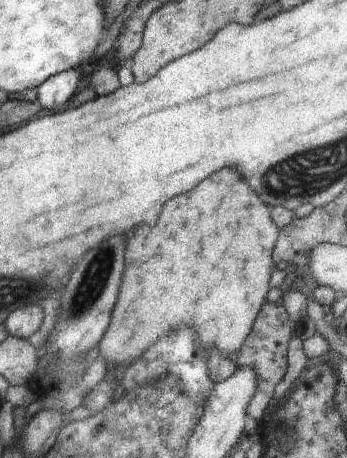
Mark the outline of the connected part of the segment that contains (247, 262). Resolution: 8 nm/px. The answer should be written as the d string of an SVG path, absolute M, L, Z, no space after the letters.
M223 169L211 175L207 183L199 183L195 191L171 199L167 211L159 215L159 223L147 231L145 225L139 225L127 243L127 283L123 283L123 295L119 295L119 309L113 311L107 339L98 343L98 355L107 366L115 365L120 370L123 363L129 365L139 359L171 327L193 327L203 353L213 347L225 356L241 350L269 291L271 251L277 235L279 229L271 221L269 207L235 171Z

